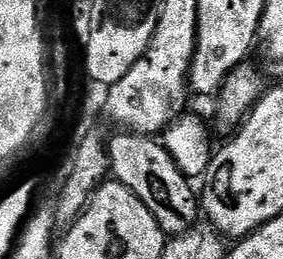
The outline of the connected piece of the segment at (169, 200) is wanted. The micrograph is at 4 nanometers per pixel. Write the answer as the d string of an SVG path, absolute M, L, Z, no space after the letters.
M119 131L107 145L107 155L111 158L110 176L120 181L149 211L153 211L153 219L163 229L164 234L179 237L189 231L200 220L201 201L189 178L179 169L165 144L154 136Z

